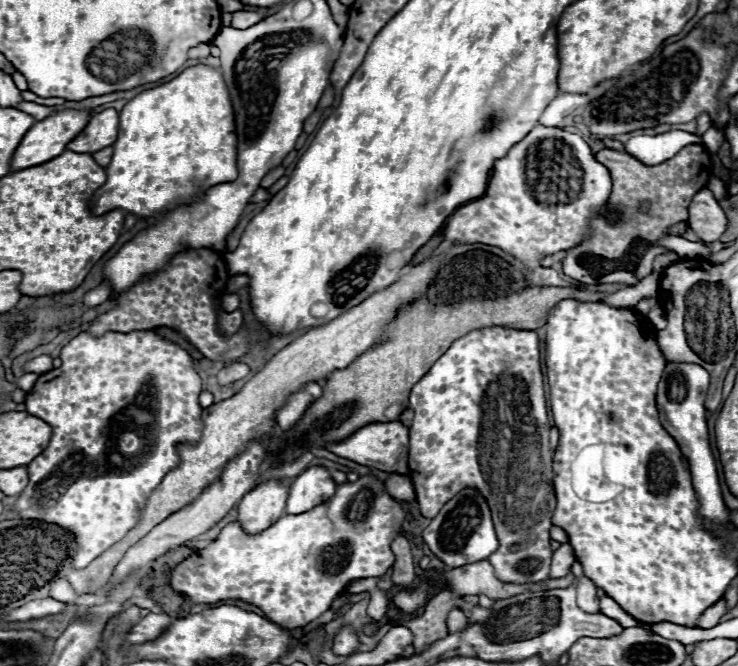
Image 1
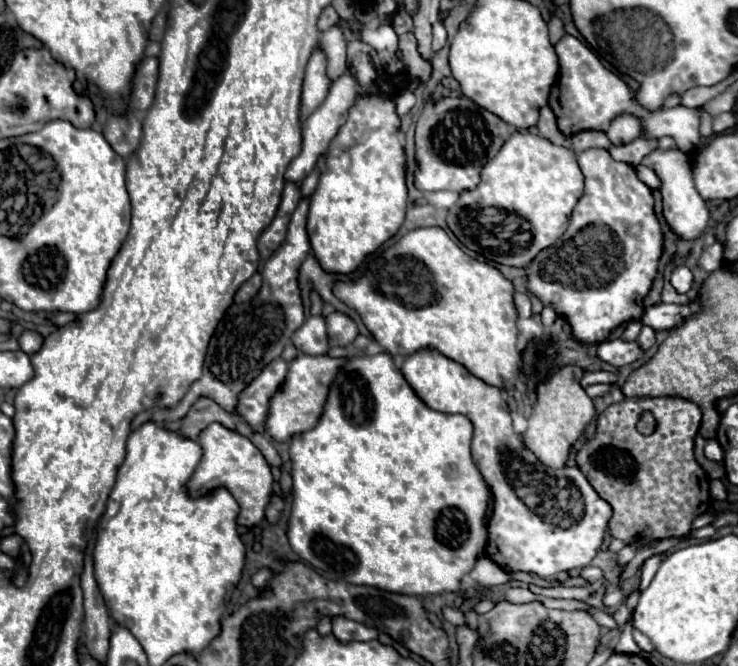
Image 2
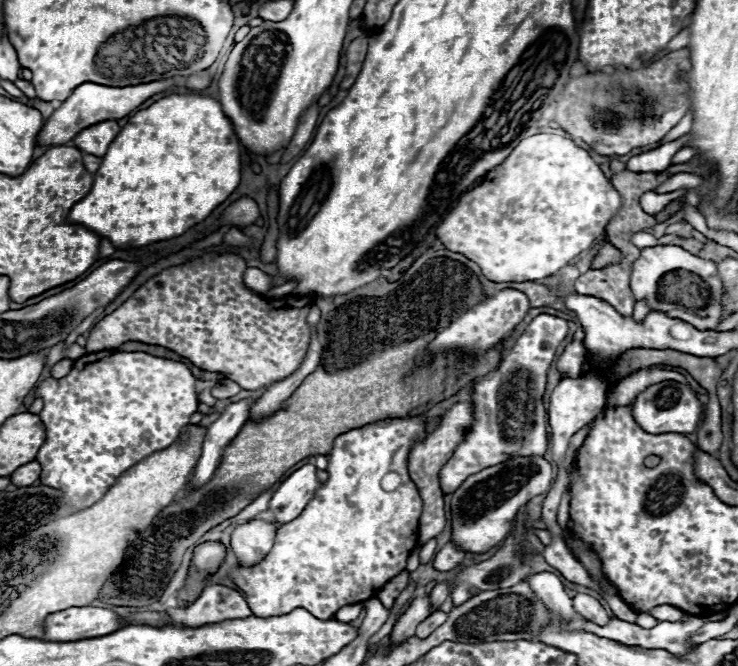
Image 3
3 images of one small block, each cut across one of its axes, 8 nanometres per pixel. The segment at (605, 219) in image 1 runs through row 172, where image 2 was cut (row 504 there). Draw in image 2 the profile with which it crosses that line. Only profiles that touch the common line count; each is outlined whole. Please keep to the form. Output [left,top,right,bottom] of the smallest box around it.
[576,398,710,544]

